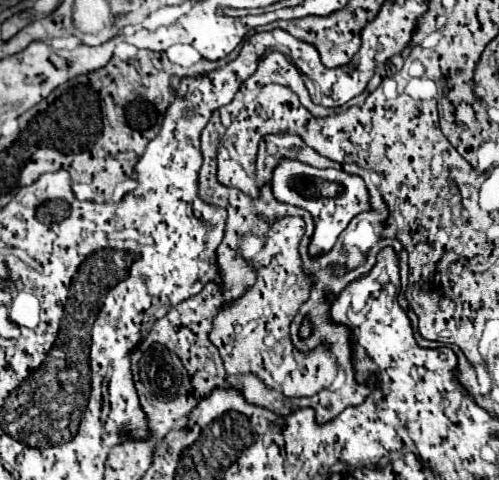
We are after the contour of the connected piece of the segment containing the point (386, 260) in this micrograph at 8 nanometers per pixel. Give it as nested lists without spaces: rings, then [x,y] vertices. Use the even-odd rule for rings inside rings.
[[[384,250],[380,252],[380,258],[378,258],[378,264],[382,270],[386,270],[386,276],[390,278],[390,282],[398,288],[400,286],[400,276],[398,276],[398,258],[394,254],[394,250]]]

